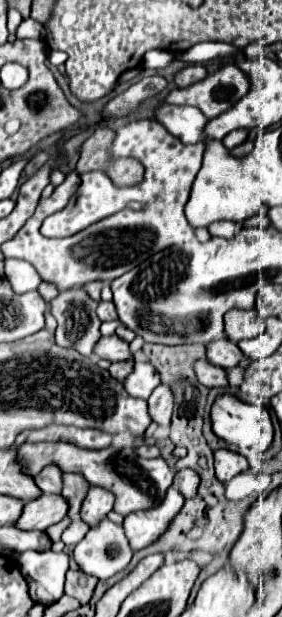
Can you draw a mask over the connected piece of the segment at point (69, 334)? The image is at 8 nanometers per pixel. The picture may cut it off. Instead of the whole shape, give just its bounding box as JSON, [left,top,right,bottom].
[50,286,100,356]

